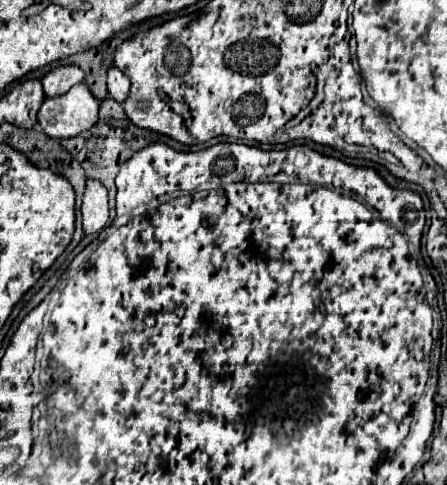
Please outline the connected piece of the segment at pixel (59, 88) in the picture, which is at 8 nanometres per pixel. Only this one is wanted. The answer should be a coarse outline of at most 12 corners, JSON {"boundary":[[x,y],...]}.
{"boundary":[[58,67],[42,79],[46,97],[64,95],[84,79],[80,67]]}

